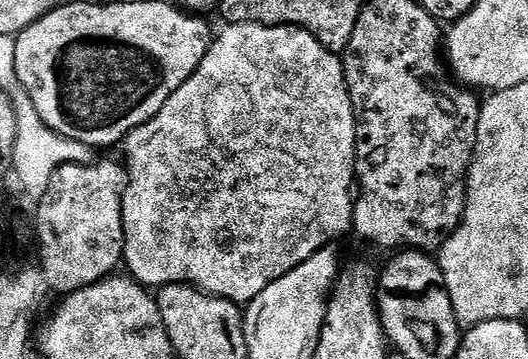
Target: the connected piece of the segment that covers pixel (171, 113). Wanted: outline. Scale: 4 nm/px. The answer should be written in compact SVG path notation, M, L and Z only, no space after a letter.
M235 22L225 27L222 35L210 43L204 60L196 72L144 124L140 124L124 139L126 146L126 191L122 197L122 223L124 224L124 266L129 277L141 286L161 288L177 282L196 286L217 298L227 298L230 302L248 304L268 284L280 280L298 265L303 264L313 253L331 245L332 238L350 234L354 225L354 204L356 201L356 175L354 173L354 153L356 152L356 124L354 105L346 87L346 77L339 55L333 54L327 46L320 44L301 26L261 26L255 22Z

